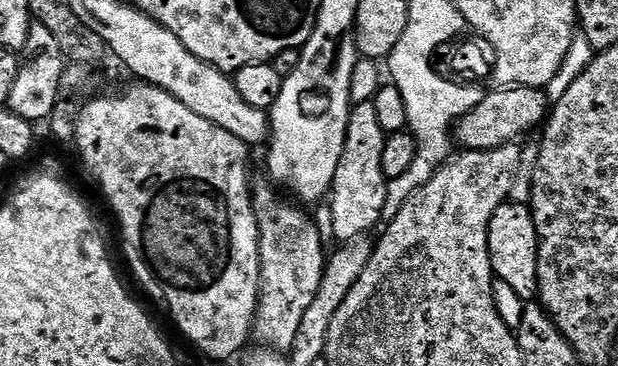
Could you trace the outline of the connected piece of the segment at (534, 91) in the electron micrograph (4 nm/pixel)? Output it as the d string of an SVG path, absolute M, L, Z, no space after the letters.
M510 87L493 89L455 124L455 139L462 148L471 151L494 151L517 141L520 135L528 133L532 127L540 128L547 119L547 95L535 87Z

